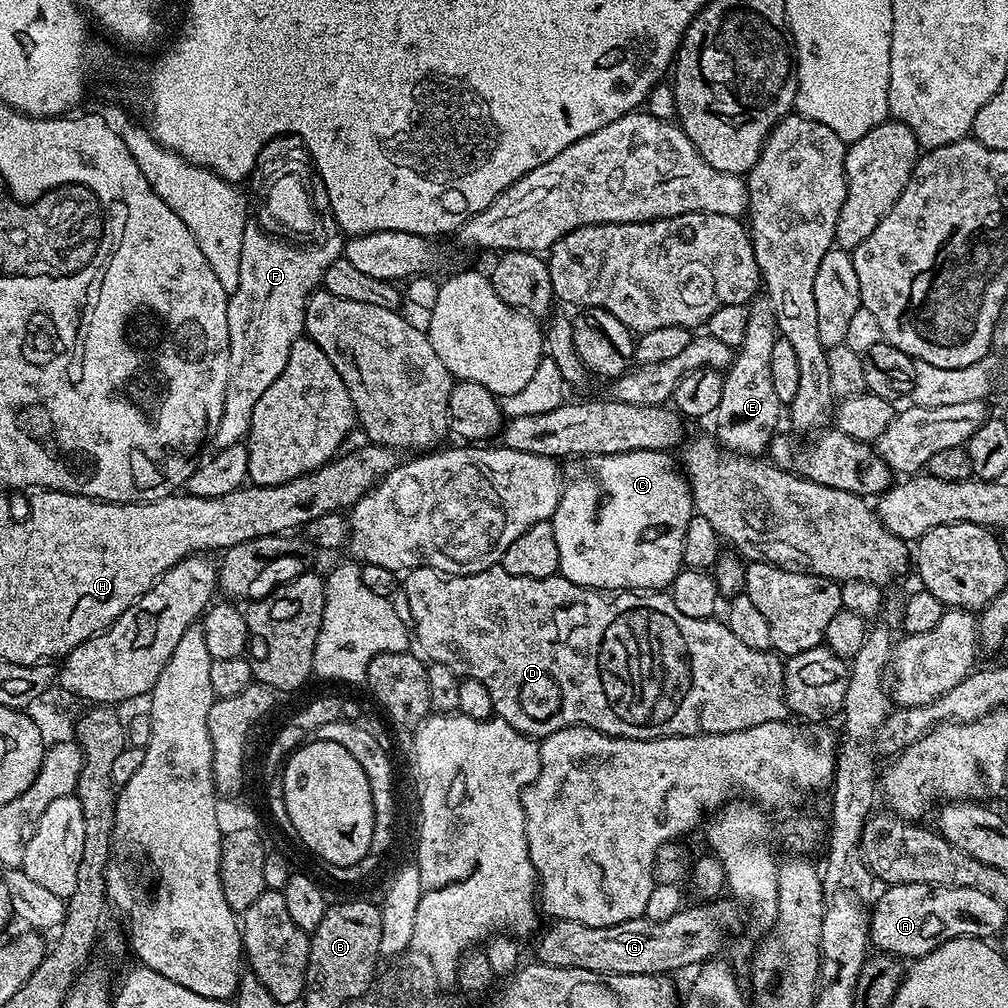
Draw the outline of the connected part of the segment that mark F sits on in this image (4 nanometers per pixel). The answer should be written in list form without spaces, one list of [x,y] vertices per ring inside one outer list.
[[[310,232],[316,248],[295,248],[277,234],[275,238],[242,238],[241,274],[238,288],[228,298],[230,362],[222,418],[214,433],[217,449],[241,443],[250,430],[258,398],[270,390],[274,378],[286,370],[290,346],[304,332],[304,310],[309,296],[321,287],[328,267],[341,259],[346,236],[343,232]]]

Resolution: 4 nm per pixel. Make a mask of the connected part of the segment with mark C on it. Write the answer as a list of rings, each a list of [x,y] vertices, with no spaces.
[[[619,452],[605,456],[581,456],[562,472],[563,484],[556,513],[552,515],[558,541],[559,575],[583,588],[597,590],[664,590],[682,571],[682,542],[694,514],[688,477],[668,452]]]

